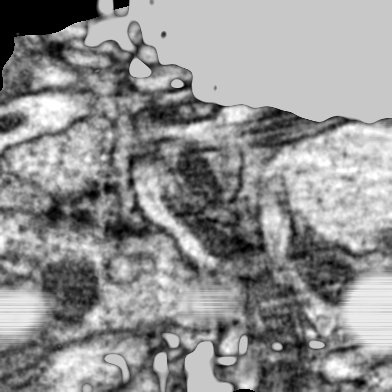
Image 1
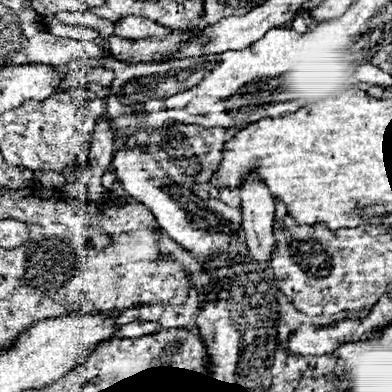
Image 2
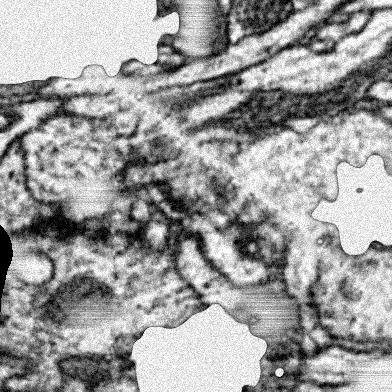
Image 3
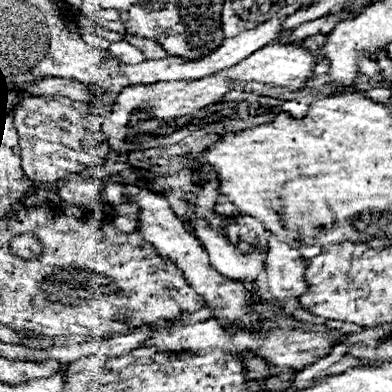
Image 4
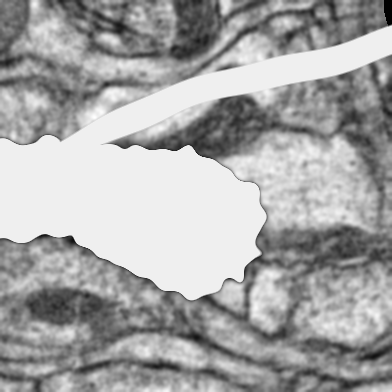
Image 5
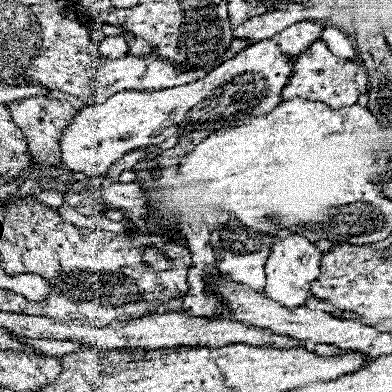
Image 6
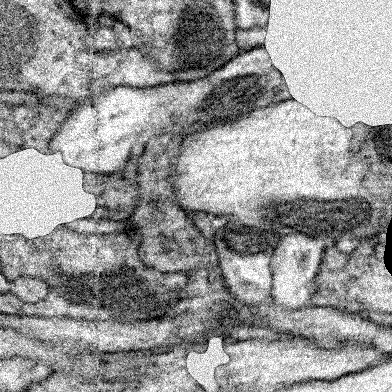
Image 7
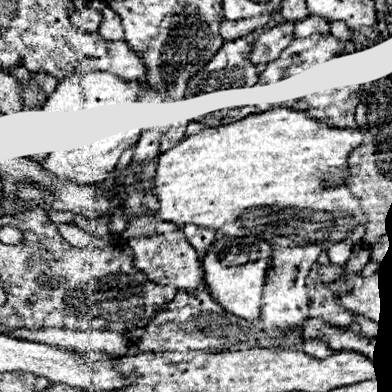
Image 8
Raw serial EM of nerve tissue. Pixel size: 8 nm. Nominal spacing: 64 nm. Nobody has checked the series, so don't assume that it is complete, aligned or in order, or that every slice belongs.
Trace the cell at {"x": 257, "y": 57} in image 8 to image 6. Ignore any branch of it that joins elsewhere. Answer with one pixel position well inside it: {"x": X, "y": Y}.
{"x": 295, "y": 40}

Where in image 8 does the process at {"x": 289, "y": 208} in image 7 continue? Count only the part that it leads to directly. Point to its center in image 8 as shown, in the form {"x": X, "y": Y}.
{"x": 262, "y": 179}

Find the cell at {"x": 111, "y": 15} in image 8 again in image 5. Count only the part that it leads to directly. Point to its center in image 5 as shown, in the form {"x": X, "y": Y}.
{"x": 140, "y": 47}

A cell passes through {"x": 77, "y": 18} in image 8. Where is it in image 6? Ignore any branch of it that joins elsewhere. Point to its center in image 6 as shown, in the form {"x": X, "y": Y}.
{"x": 114, "y": 47}

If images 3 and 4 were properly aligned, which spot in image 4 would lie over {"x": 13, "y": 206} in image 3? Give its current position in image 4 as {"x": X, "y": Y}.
{"x": 3, "y": 185}

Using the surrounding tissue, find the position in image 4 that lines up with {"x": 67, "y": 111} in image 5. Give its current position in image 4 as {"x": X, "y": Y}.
{"x": 90, "y": 115}

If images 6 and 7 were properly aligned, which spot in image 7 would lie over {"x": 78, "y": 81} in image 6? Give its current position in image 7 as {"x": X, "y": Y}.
{"x": 75, "y": 81}

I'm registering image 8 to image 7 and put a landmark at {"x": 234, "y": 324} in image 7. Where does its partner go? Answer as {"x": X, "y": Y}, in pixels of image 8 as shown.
{"x": 220, "y": 335}

